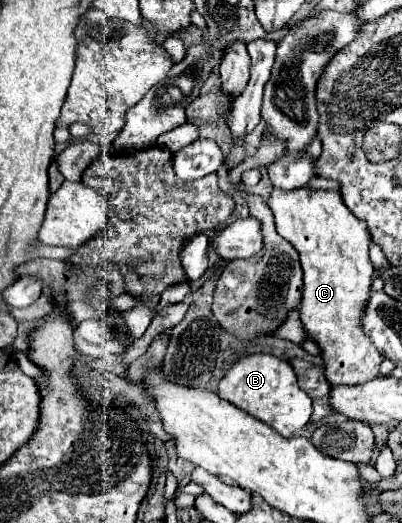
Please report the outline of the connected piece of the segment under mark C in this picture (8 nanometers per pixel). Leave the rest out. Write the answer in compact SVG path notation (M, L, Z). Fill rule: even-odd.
M308 187L296 191L274 189L268 205L274 213L278 235L292 243L300 255L304 271L300 321L306 335L320 347L326 381L330 385L360 385L376 379L384 359L360 327L374 275L368 257L370 233L366 223L346 209L338 191L310 191Z

